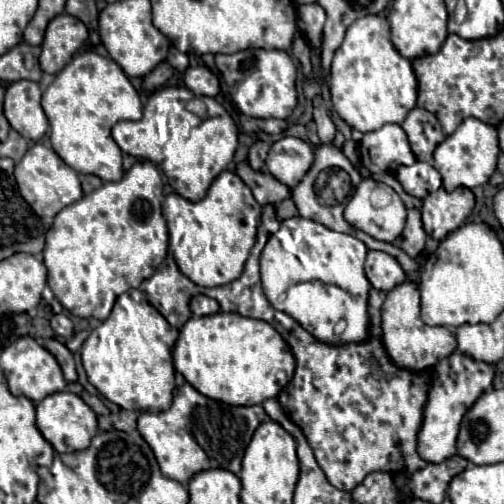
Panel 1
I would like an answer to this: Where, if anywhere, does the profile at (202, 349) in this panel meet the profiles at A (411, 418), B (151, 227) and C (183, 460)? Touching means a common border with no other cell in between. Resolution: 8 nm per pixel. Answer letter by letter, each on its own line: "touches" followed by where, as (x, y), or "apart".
A: touches (274, 328)
B: apart
C: touches (219, 400)

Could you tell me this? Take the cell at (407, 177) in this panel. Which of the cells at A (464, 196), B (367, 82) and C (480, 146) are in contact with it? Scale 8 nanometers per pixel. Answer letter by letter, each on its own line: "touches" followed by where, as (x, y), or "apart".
A: touches (432, 192)
B: apart
C: touches (439, 173)

